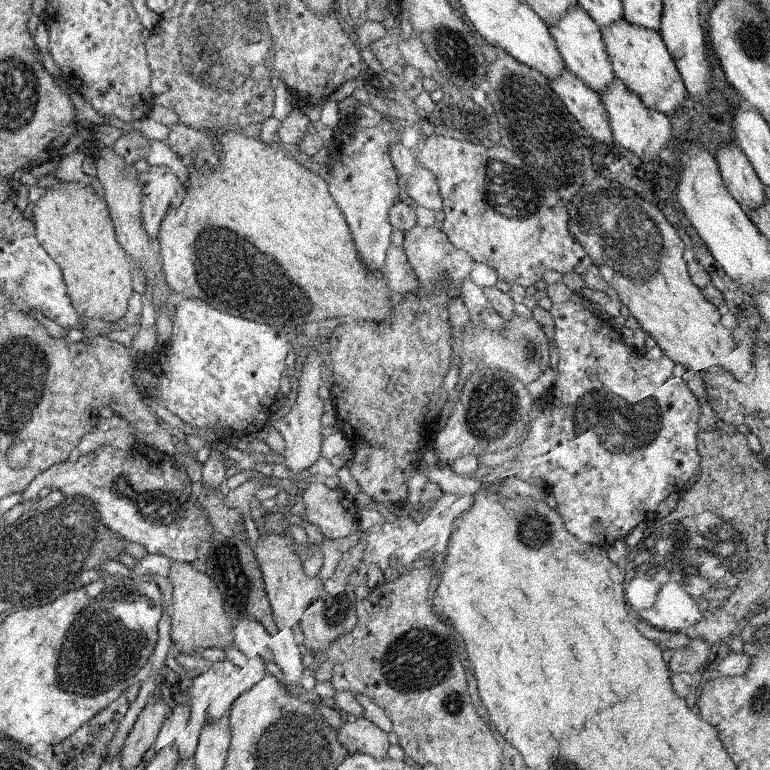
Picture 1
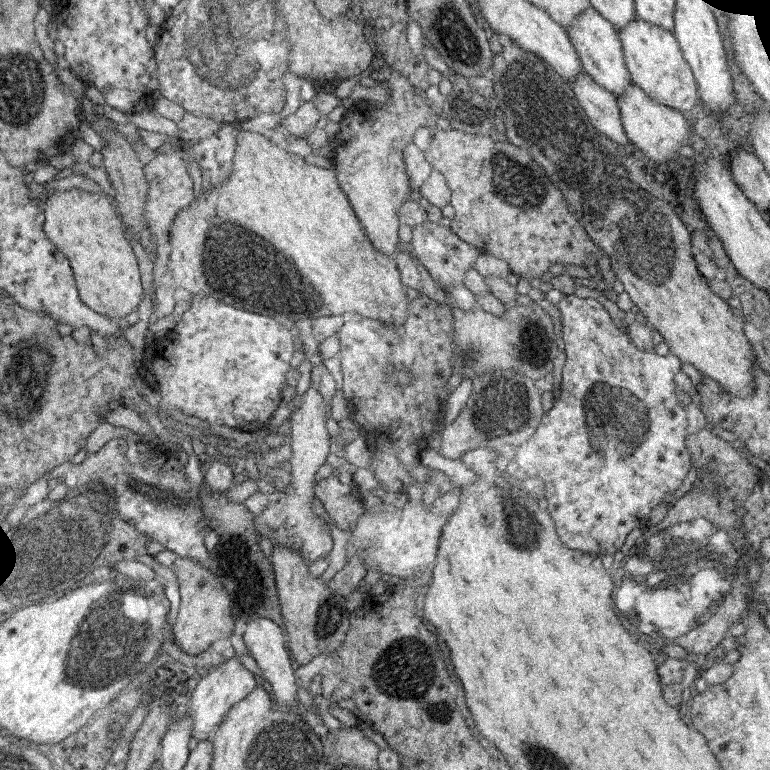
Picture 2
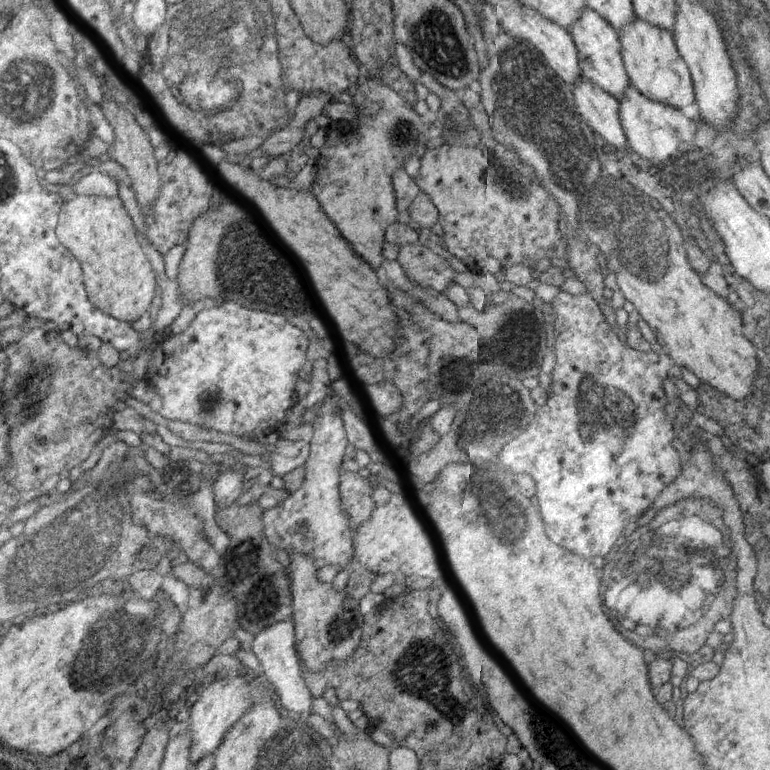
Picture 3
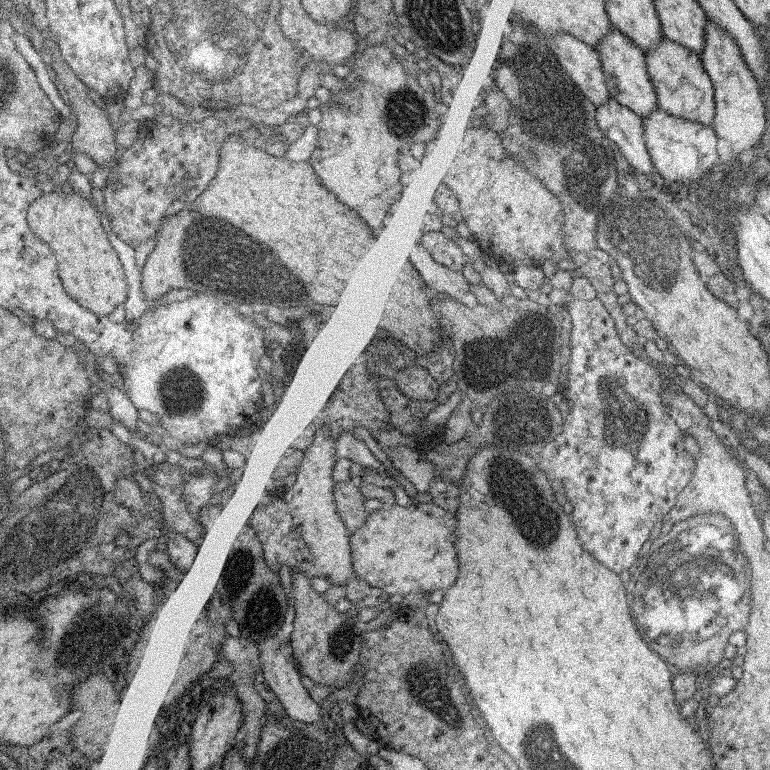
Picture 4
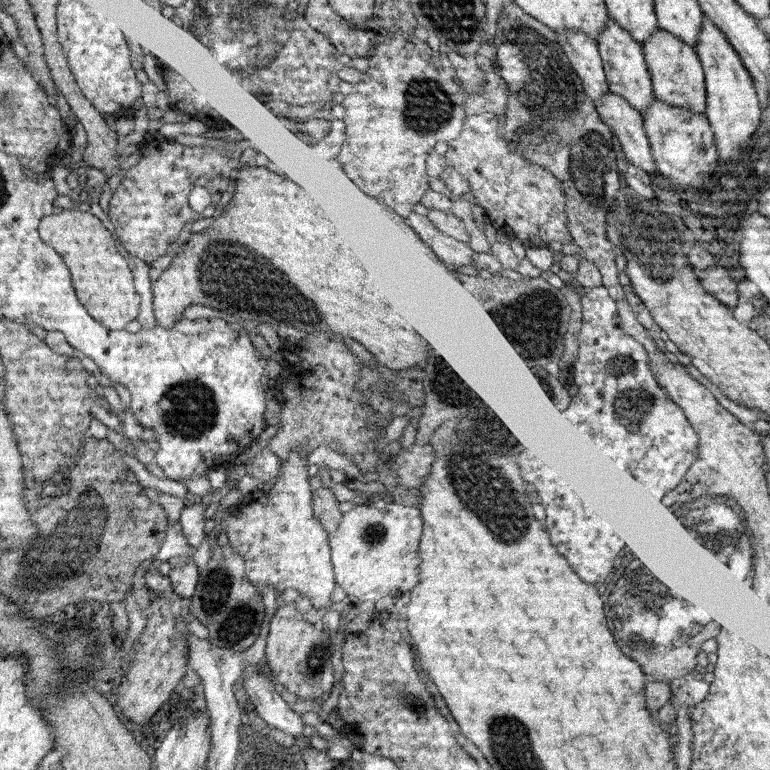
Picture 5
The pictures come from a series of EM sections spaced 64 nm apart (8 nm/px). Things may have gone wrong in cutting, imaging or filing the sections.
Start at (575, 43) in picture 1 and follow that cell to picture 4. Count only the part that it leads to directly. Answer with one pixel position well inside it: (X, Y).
(625, 67)

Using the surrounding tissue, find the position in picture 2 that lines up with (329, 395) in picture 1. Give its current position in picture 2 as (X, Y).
(338, 388)

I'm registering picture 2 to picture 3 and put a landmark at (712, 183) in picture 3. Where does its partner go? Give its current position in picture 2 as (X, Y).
(717, 189)

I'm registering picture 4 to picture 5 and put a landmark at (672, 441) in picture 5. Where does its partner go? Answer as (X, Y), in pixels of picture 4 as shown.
(663, 462)

